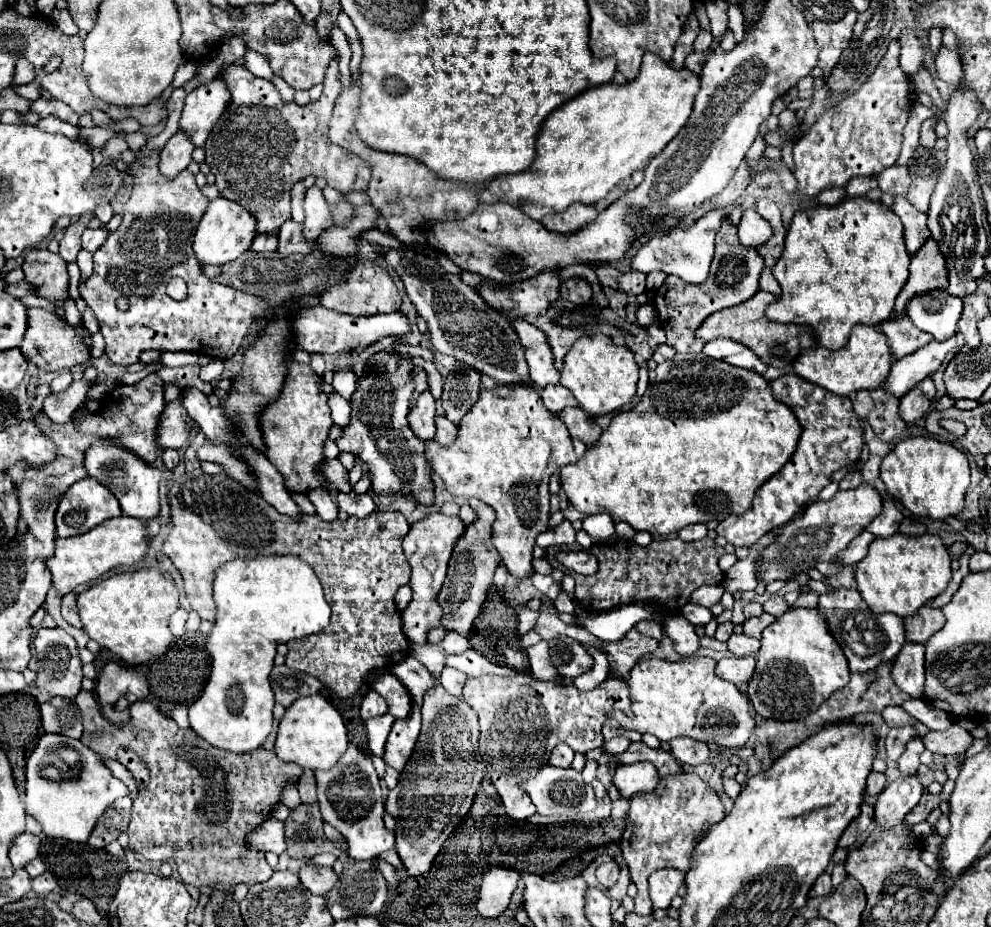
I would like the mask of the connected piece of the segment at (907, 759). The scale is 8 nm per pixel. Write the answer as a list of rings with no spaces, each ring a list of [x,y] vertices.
[[[916,736],[916,738],[912,738],[912,740],[908,742],[904,754],[902,754],[900,760],[898,760],[898,768],[900,768],[902,776],[914,776],[914,774],[916,774],[916,770],[918,770],[918,766],[920,766],[920,754],[922,754],[924,750],[926,750],[926,748],[924,748],[924,742],[922,742],[920,736]]]

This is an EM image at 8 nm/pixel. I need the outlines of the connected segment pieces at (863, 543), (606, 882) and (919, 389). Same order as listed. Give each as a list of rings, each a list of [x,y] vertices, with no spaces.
[[[862,530],[862,534],[858,534],[858,538],[854,538],[854,544],[850,544],[842,554],[838,554],[838,560],[848,566],[848,564],[858,564],[868,550],[868,544],[874,540],[876,536],[870,534],[868,530]]]
[[[610,860],[610,862],[604,862],[604,864],[596,870],[596,878],[598,878],[598,882],[600,882],[604,888],[610,888],[612,884],[616,884],[618,872],[620,872],[618,864],[616,864],[614,860]]]
[[[930,378],[916,384],[908,394],[904,394],[900,398],[900,410],[898,410],[900,418],[906,424],[914,424],[916,420],[920,420],[928,412],[930,404],[934,400],[934,394],[936,394],[936,388]]]

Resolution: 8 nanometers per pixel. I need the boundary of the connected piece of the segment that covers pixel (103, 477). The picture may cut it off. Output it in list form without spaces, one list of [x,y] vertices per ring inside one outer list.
[[[100,438],[94,440],[90,450],[84,454],[84,468],[90,478],[98,480],[102,486],[112,490],[112,494],[118,498],[120,508],[126,516],[136,516],[140,520],[150,520],[158,516],[160,502],[158,502],[158,486],[160,480],[170,479],[172,472],[152,468],[148,462],[138,458],[132,450],[124,448],[122,444],[114,442],[112,438]]]

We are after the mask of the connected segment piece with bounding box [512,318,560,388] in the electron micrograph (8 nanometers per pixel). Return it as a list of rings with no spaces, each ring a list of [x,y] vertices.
[[[512,318],[512,326],[516,328],[522,346],[526,348],[526,362],[530,366],[532,382],[540,388],[548,384],[556,384],[560,380],[560,374],[554,368],[550,346],[546,344],[546,336],[534,328],[524,318]]]

